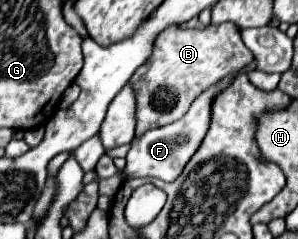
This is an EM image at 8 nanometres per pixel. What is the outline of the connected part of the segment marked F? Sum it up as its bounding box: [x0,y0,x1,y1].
[124,74,234,182]

